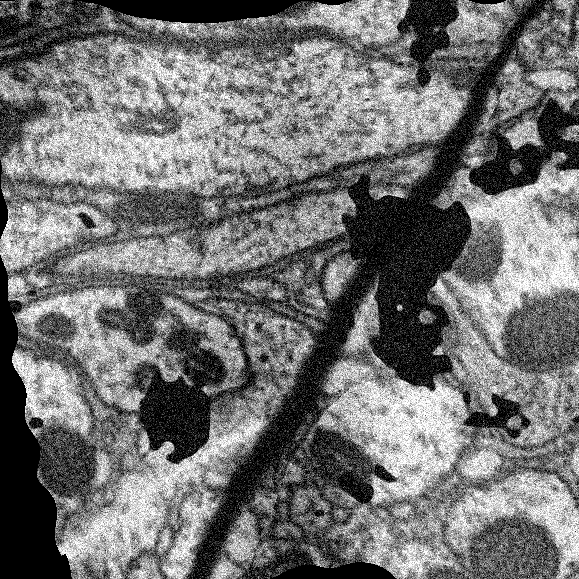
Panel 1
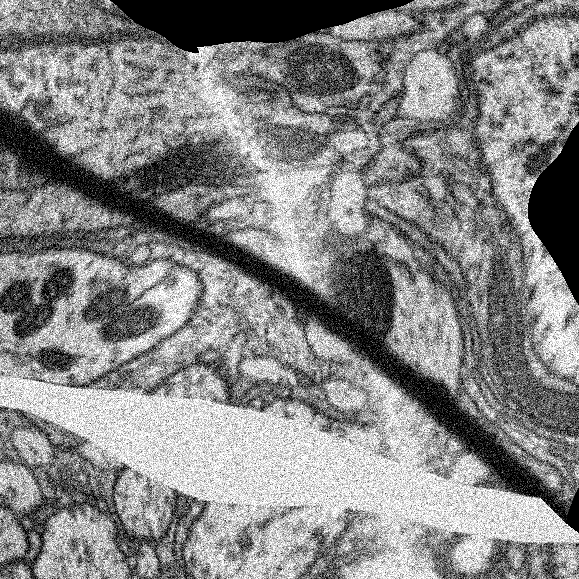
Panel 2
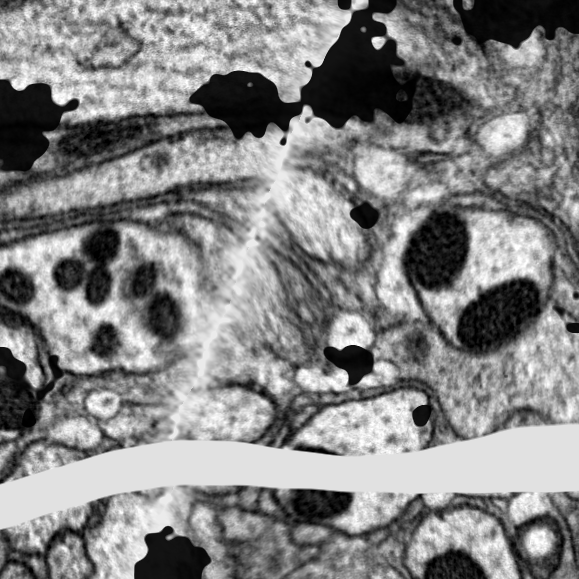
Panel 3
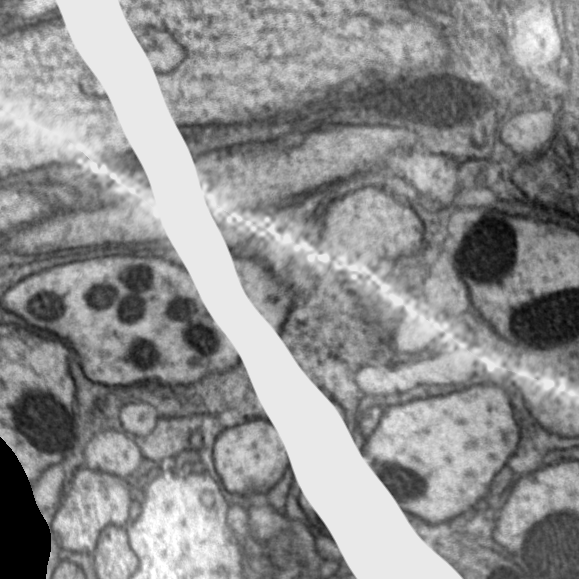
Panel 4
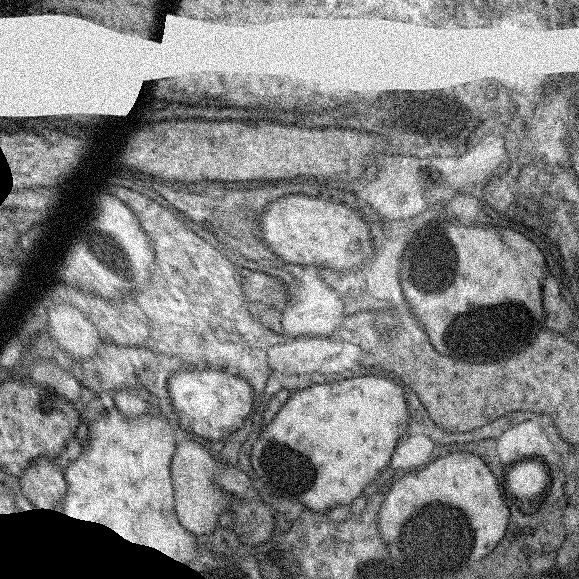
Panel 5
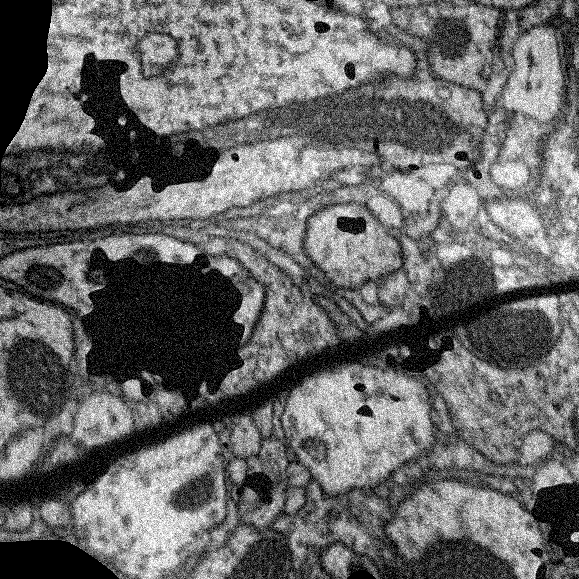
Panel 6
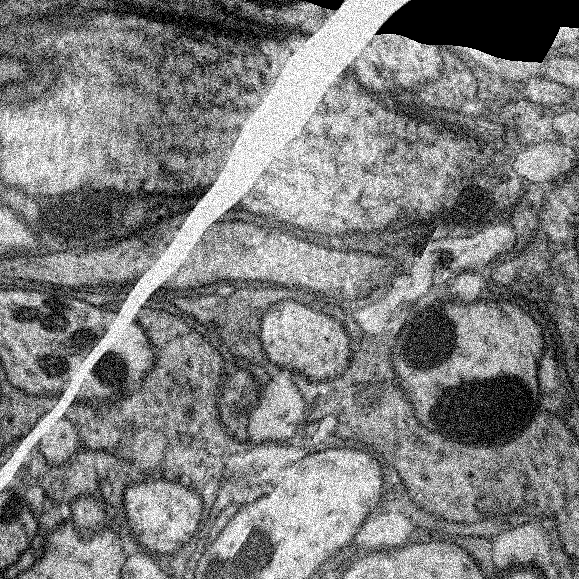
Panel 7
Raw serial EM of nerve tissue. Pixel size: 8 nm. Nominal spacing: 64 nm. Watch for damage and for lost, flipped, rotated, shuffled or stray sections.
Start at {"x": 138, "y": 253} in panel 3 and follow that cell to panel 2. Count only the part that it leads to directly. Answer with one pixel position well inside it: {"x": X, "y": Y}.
{"x": 44, "y": 324}

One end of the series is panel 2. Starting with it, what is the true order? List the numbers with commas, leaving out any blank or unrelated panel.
2, 6, 4, 3, 1, 5, 7

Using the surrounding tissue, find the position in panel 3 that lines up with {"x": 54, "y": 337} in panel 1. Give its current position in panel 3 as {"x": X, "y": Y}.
{"x": 12, "y": 301}

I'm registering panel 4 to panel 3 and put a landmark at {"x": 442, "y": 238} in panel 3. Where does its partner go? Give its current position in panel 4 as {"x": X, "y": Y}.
{"x": 493, "y": 243}

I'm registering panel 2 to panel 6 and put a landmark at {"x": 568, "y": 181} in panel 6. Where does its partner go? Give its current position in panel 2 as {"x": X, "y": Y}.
{"x": 469, "y": 171}

